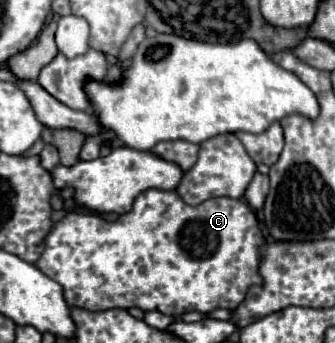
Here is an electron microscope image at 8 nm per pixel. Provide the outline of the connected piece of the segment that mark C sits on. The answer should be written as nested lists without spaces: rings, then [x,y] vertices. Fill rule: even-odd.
[[[147,189],[135,199],[133,209],[113,223],[93,213],[67,213],[45,237],[43,253],[35,265],[63,287],[63,297],[69,307],[87,311],[139,307],[143,311],[159,309],[165,315],[189,311],[209,313],[213,309],[235,309],[245,299],[247,289],[261,283],[257,269],[259,247],[263,243],[265,237],[255,211],[243,199],[217,197],[191,207],[177,191]]]

